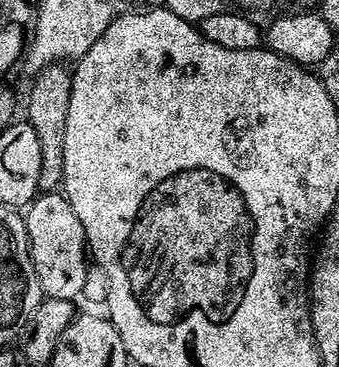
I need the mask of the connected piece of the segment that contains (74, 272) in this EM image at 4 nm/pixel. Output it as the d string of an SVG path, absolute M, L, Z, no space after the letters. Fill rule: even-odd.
M40 192L22 214L34 276L44 298L73 301L80 298L82 280L90 265L88 241L74 208L60 192Z

